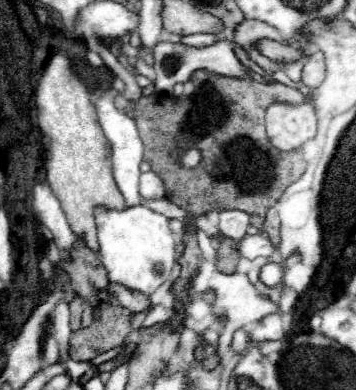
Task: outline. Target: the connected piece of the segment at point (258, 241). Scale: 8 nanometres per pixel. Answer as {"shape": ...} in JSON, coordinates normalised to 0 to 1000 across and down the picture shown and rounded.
{"shape":[[[722,597],[705,608],[683,608],[671,623],[671,649],[688,664],[716,664],[716,659],[756,659],[772,644],[772,628],[756,618],[744,597]]]}

